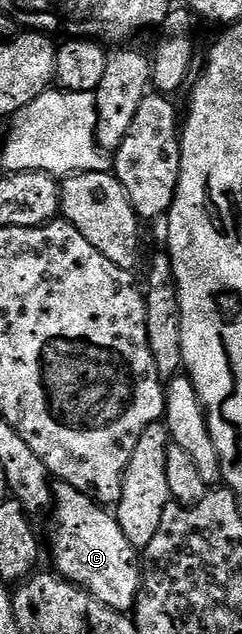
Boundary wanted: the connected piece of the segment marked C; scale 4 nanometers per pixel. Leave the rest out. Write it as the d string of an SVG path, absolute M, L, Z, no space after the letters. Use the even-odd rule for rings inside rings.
M56 482L53 487L55 532L51 535L54 570L64 579L88 591L97 601L114 611L130 612L143 585L141 555L121 533L121 525L106 506L100 505L73 485Z

